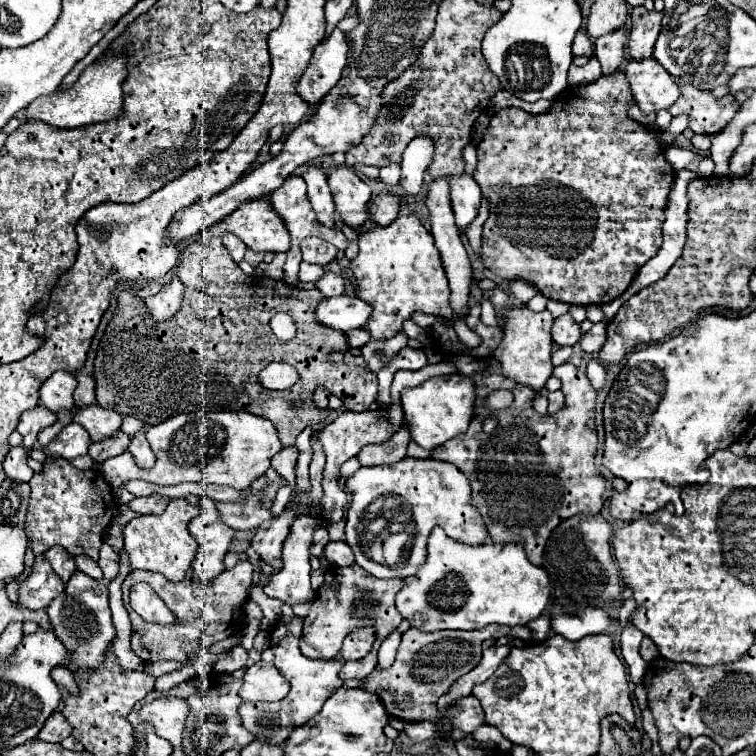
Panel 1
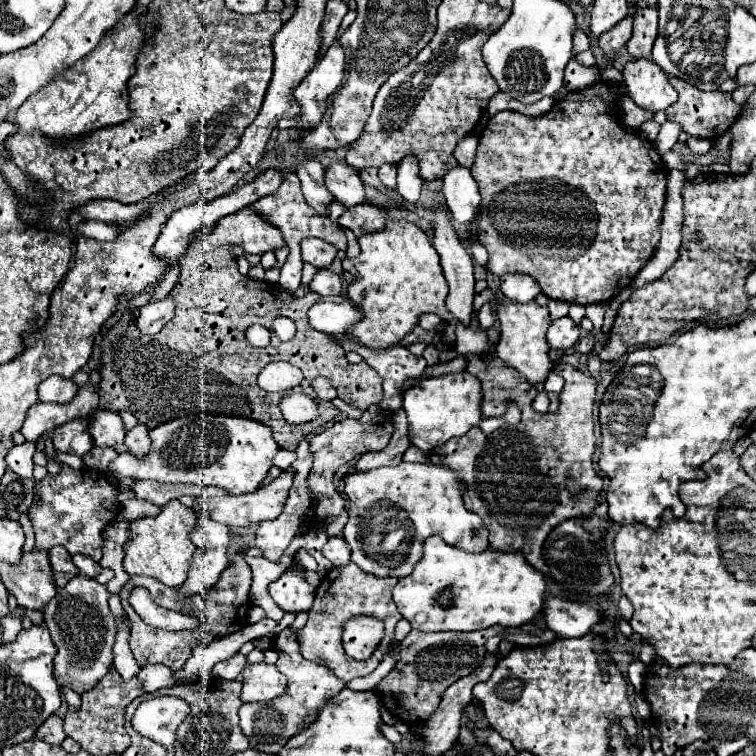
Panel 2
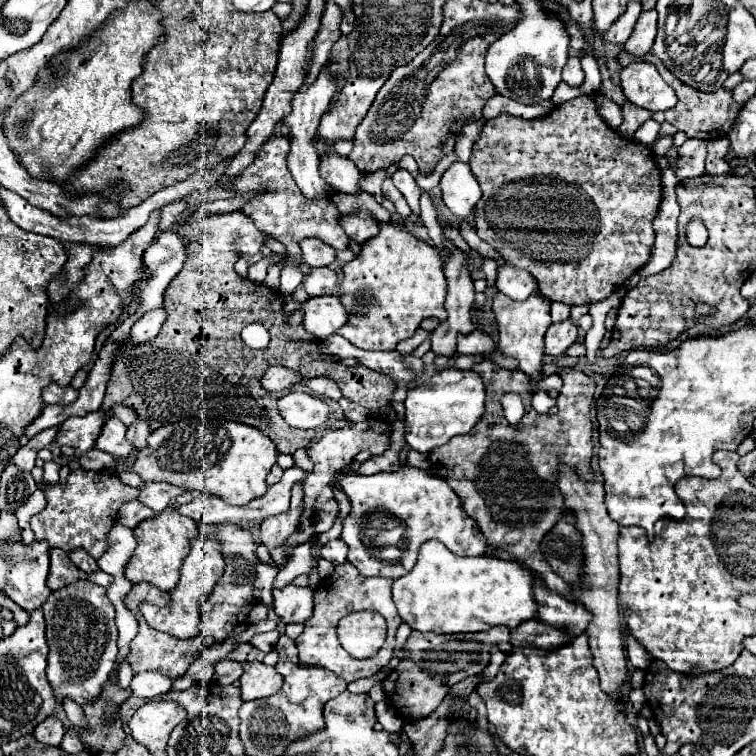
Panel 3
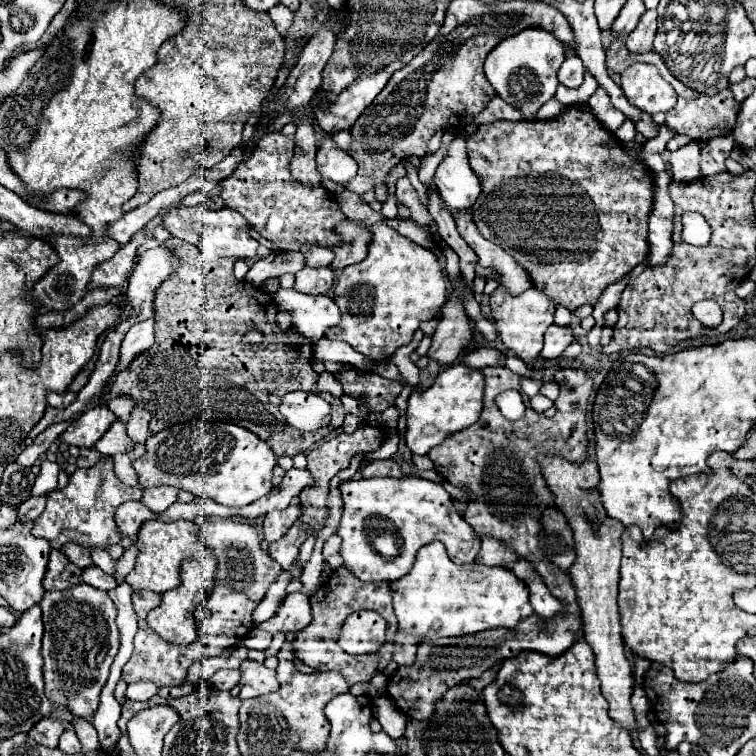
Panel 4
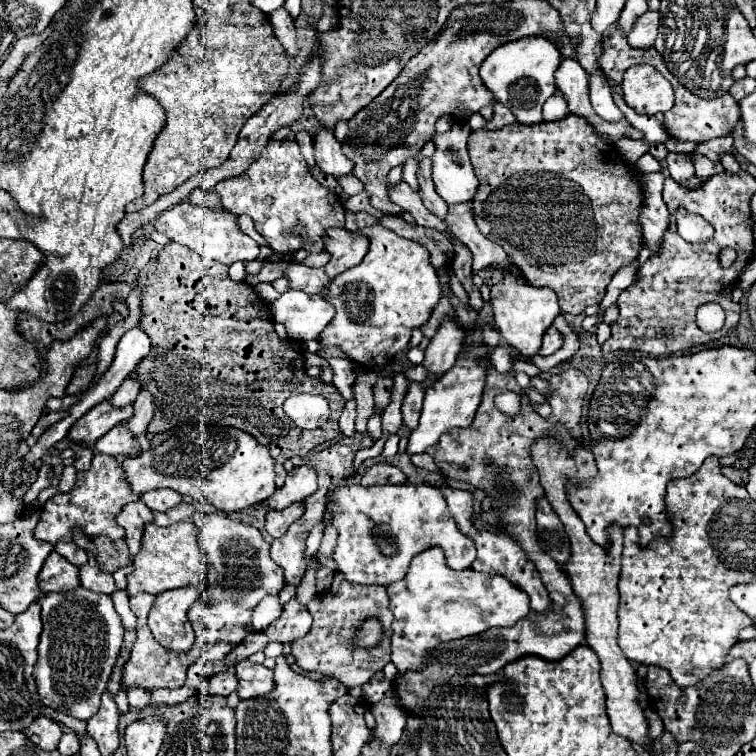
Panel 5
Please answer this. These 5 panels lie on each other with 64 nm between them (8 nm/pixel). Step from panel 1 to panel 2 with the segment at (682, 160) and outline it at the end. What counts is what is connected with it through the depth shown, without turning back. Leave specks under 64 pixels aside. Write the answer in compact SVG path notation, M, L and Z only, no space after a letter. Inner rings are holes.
M674 150L666 152L662 159L667 169L680 169L683 166L682 157Z

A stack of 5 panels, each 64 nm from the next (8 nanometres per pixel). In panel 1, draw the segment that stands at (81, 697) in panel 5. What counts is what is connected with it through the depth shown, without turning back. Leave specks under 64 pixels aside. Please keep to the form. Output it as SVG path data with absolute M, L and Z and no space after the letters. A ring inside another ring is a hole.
M84 572L72 574L64 592L56 596L50 606L46 608L52 630L56 638L68 648L70 658L64 660L60 666L76 674L78 670L96 670L104 662L104 652L108 650L110 642L114 640L114 626L108 608L108 586L104 580L94 580Z

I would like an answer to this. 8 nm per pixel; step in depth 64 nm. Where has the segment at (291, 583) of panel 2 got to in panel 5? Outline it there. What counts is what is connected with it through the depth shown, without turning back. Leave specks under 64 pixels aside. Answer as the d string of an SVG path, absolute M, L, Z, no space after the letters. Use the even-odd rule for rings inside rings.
M292 598L284 606L282 616L266 630L266 636L270 638L270 642L292 644L300 636L308 634L310 624L312 624L312 616L306 610L306 606L302 606L296 598Z

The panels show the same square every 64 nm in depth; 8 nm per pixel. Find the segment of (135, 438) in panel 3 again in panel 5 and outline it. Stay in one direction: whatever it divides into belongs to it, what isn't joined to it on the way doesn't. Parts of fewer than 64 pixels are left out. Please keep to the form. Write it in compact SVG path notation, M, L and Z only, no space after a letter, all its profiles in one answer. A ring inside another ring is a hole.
M142 388L136 402L134 402L134 416L126 424L134 436L146 432L146 426L152 420L152 412L154 412L154 396Z

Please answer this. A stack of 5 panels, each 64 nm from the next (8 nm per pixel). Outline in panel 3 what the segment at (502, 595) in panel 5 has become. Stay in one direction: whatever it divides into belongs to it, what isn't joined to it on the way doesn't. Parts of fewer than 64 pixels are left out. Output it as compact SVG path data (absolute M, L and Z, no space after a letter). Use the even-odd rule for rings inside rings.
M428 540L420 546L416 566L406 576L394 580L392 596L402 622L406 622L412 630L434 632L434 634L482 632L500 624L516 628L524 620L534 618L538 610L532 594L532 576L524 566L520 566L514 560L498 560L490 556L460 558L454 556L440 540Z

